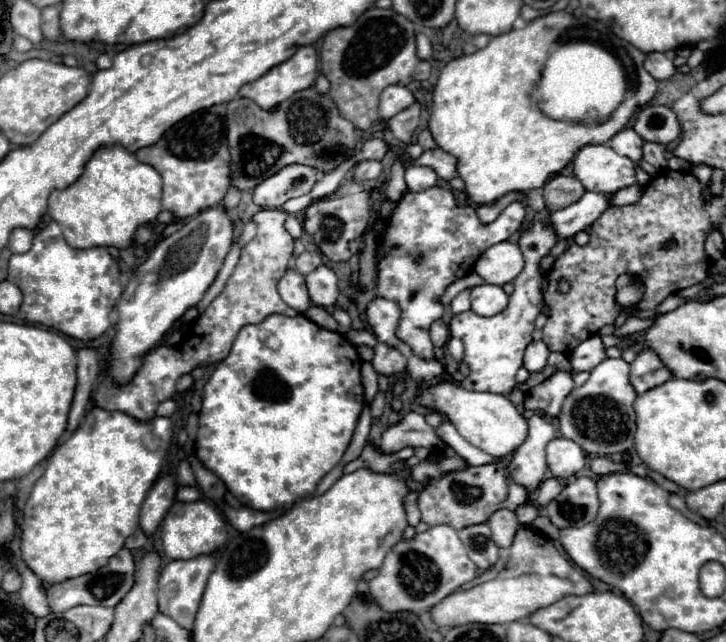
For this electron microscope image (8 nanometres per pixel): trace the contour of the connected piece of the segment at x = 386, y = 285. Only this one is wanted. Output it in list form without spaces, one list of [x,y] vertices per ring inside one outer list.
[[[433,186],[423,192],[407,190],[391,216],[377,244],[377,298],[397,300],[401,318],[397,324],[397,338],[413,348],[425,360],[433,358],[433,344],[429,338],[431,322],[443,316],[439,302],[445,288],[473,270],[477,256],[489,246],[505,242],[521,228],[525,208],[521,202],[511,202],[495,222],[483,224],[471,206],[457,206],[449,188]]]

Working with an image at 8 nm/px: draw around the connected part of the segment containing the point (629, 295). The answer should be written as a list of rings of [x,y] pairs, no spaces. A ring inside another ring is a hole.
[[[621,274],[615,282],[617,288],[617,304],[621,306],[621,312],[635,316],[639,310],[639,302],[643,300],[645,294],[645,284],[641,284],[641,280],[633,274]]]

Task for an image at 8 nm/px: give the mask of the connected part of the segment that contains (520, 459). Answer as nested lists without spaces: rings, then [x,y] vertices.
[[[531,416],[527,420],[529,432],[525,442],[517,448],[513,462],[509,464],[509,472],[513,480],[533,492],[545,476],[545,448],[557,436],[557,430],[551,422],[545,422],[541,416]]]

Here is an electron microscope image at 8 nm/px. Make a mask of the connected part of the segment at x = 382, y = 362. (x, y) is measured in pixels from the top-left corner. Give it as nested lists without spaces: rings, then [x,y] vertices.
[[[377,344],[375,346],[375,358],[371,360],[373,368],[379,372],[379,374],[385,374],[385,376],[397,376],[401,372],[405,372],[405,366],[407,366],[407,360],[405,356],[389,346],[389,344]]]

